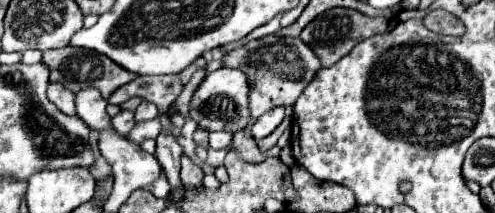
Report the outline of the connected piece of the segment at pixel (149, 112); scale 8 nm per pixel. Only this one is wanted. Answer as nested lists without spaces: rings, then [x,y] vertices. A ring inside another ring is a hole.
[[[142,102],[138,108],[136,108],[136,122],[142,122],[142,120],[152,120],[152,118],[156,118],[156,114],[158,114],[158,110],[156,110],[156,106],[152,106],[150,102]]]

